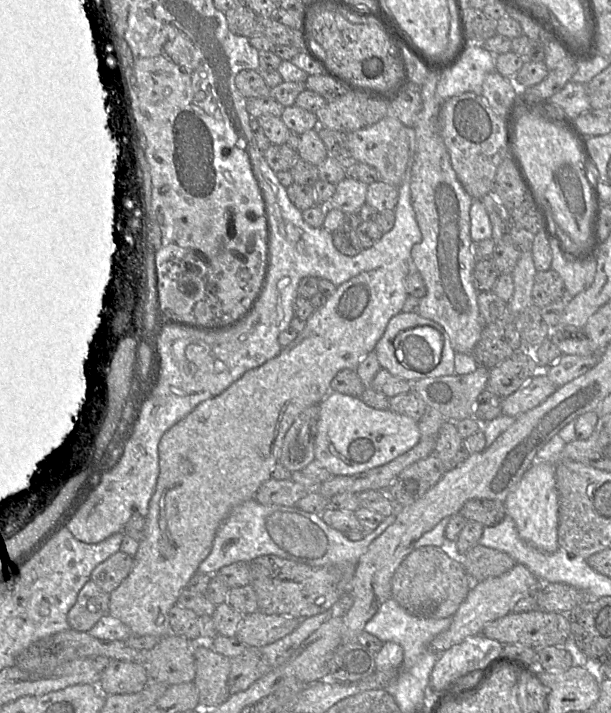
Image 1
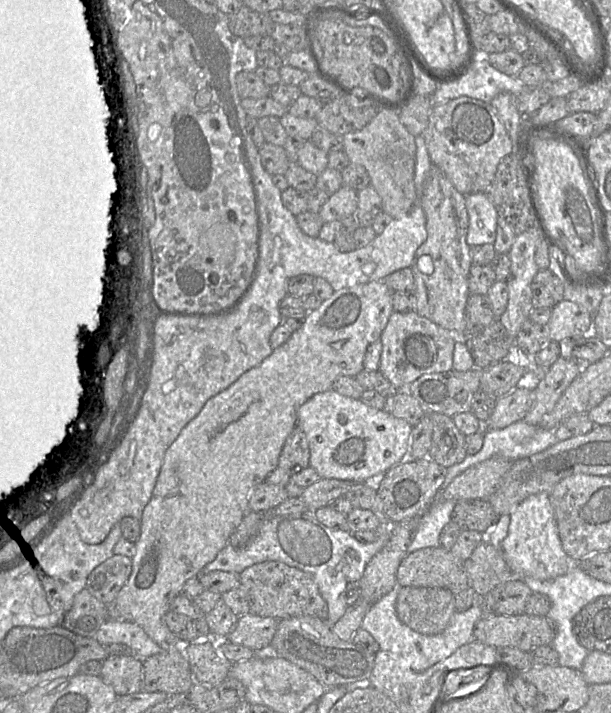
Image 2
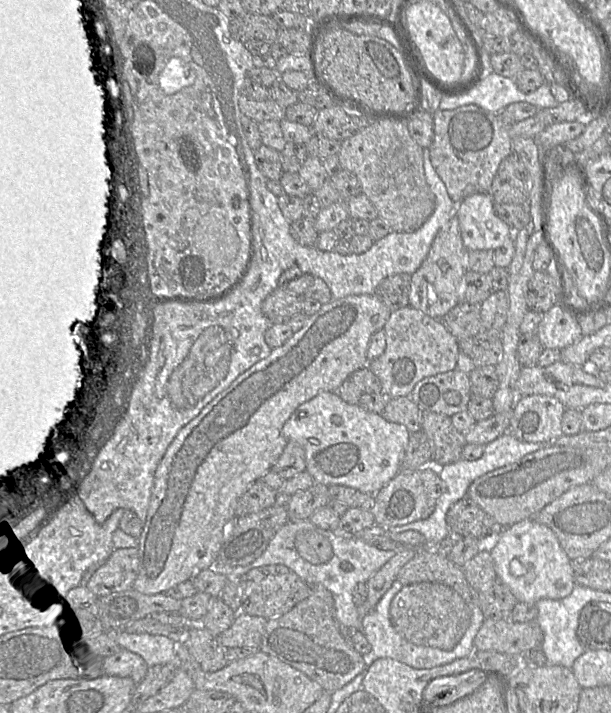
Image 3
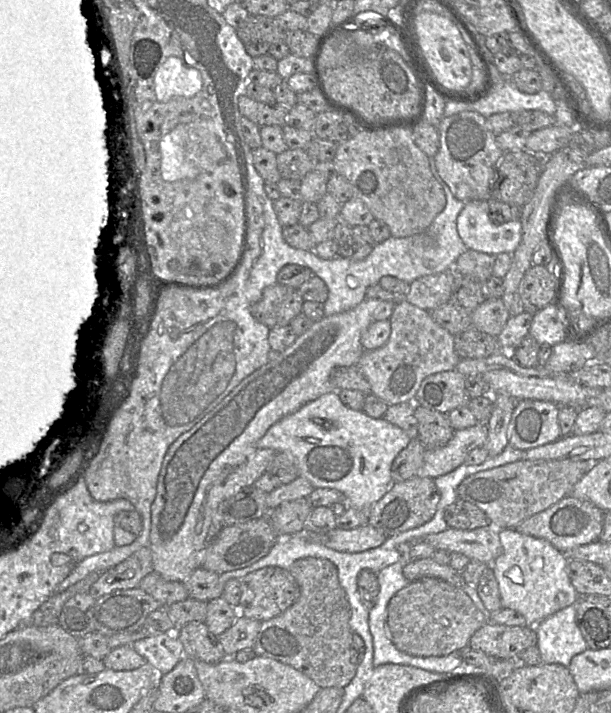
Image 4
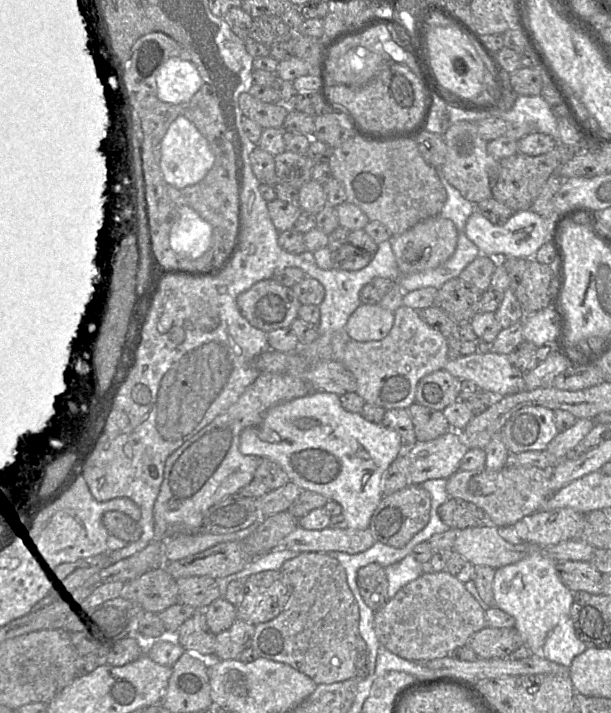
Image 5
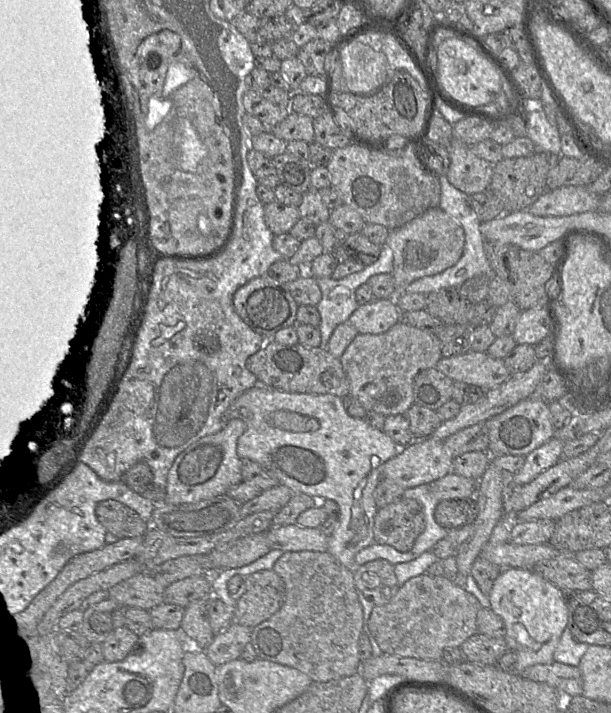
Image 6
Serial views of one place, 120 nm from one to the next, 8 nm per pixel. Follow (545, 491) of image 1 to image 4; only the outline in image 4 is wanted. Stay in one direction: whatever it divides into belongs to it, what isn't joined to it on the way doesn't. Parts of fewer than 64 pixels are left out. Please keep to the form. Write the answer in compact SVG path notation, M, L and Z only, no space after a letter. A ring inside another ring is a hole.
M515 528L497 530L503 552L490 566L499 585L503 608L520 612L524 616L527 626L535 626L545 618L576 602L579 595L569 579L569 560L564 553L555 548L549 541L520 533Z

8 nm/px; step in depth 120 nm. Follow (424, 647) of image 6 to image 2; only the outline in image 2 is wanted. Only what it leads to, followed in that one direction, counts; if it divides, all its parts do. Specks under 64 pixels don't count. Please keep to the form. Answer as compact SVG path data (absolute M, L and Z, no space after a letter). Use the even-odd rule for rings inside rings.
M400 587L396 613L401 622L424 635L443 632L456 612L452 592L444 588Z

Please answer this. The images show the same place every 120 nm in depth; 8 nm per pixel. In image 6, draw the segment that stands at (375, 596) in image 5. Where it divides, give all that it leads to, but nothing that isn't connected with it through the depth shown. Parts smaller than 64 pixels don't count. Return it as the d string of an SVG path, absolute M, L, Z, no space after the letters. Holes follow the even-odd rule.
M385 559L367 562L353 569L355 586L375 606L387 604L399 589L395 566Z

